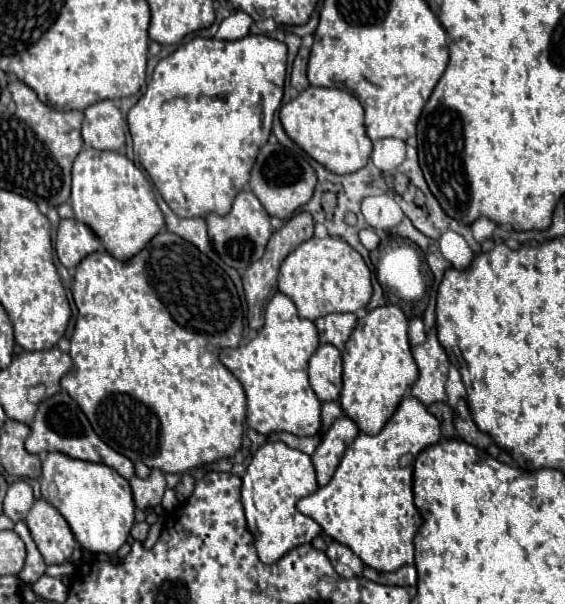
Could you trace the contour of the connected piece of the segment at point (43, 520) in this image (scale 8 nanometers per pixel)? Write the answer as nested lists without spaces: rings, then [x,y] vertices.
[[[35,500],[25,522],[47,564],[65,564],[71,558],[77,544],[75,536],[65,518],[47,500]]]

